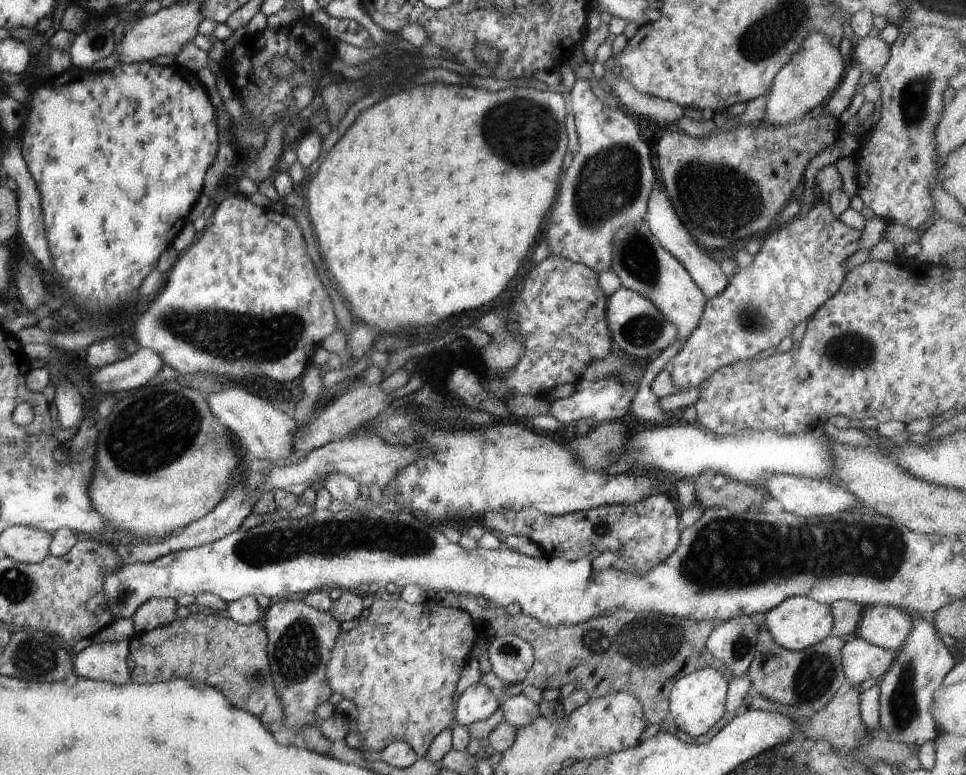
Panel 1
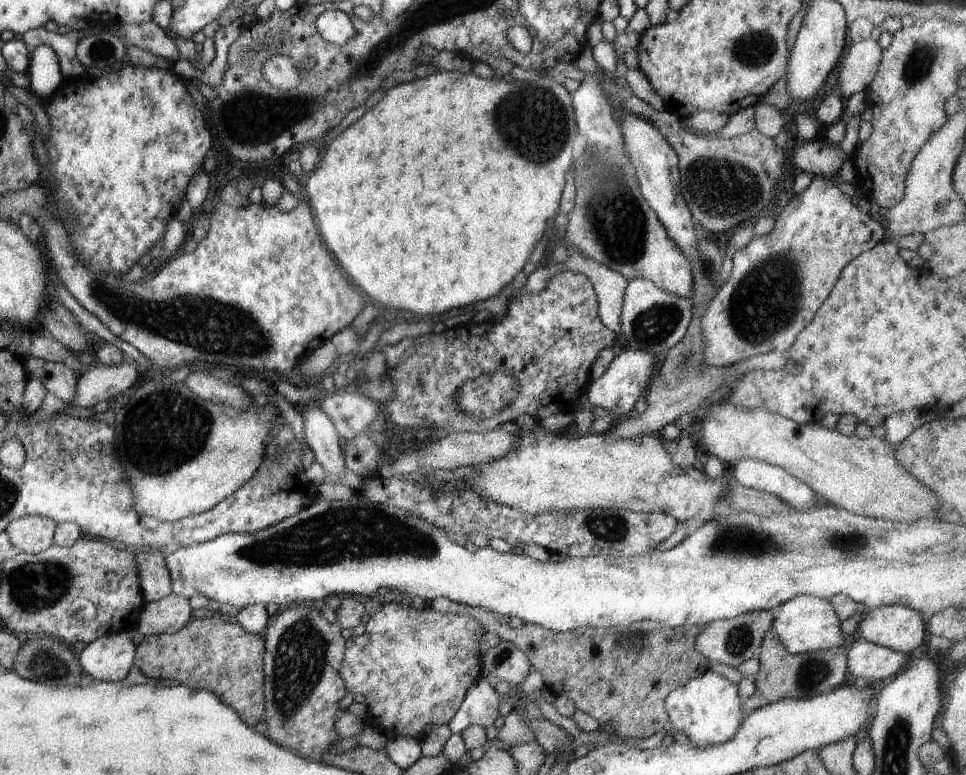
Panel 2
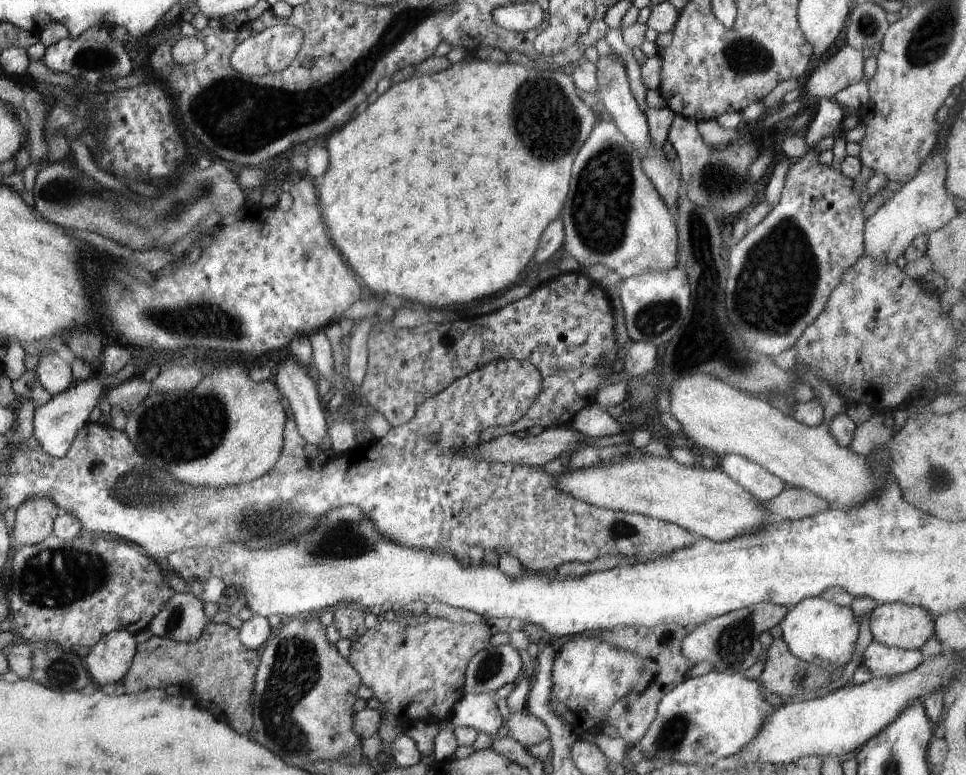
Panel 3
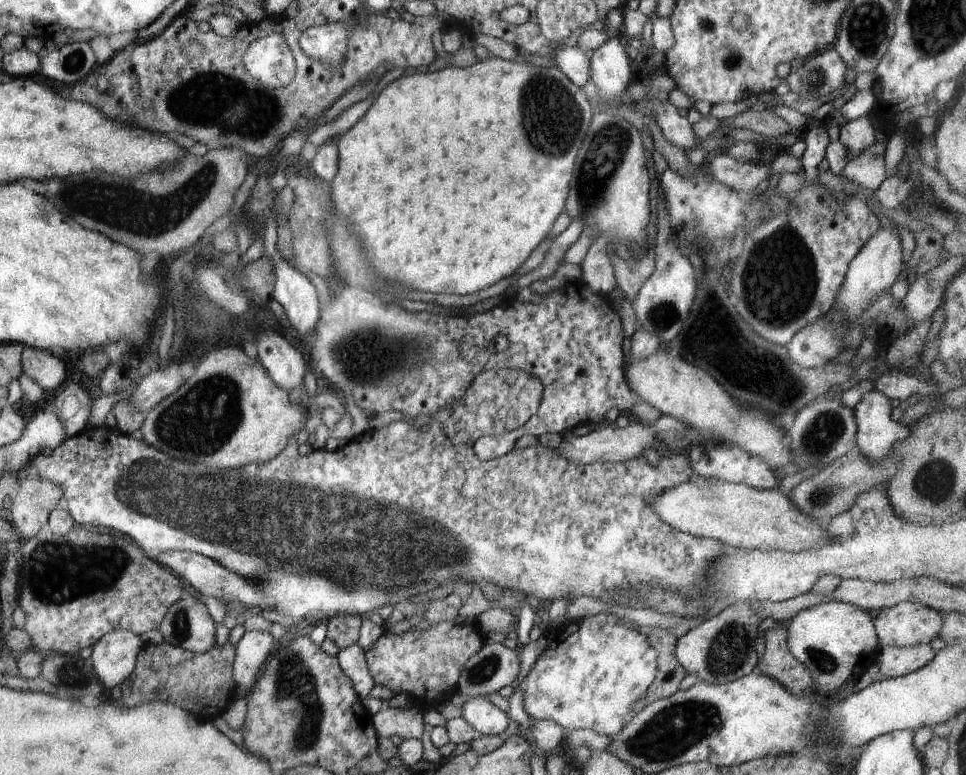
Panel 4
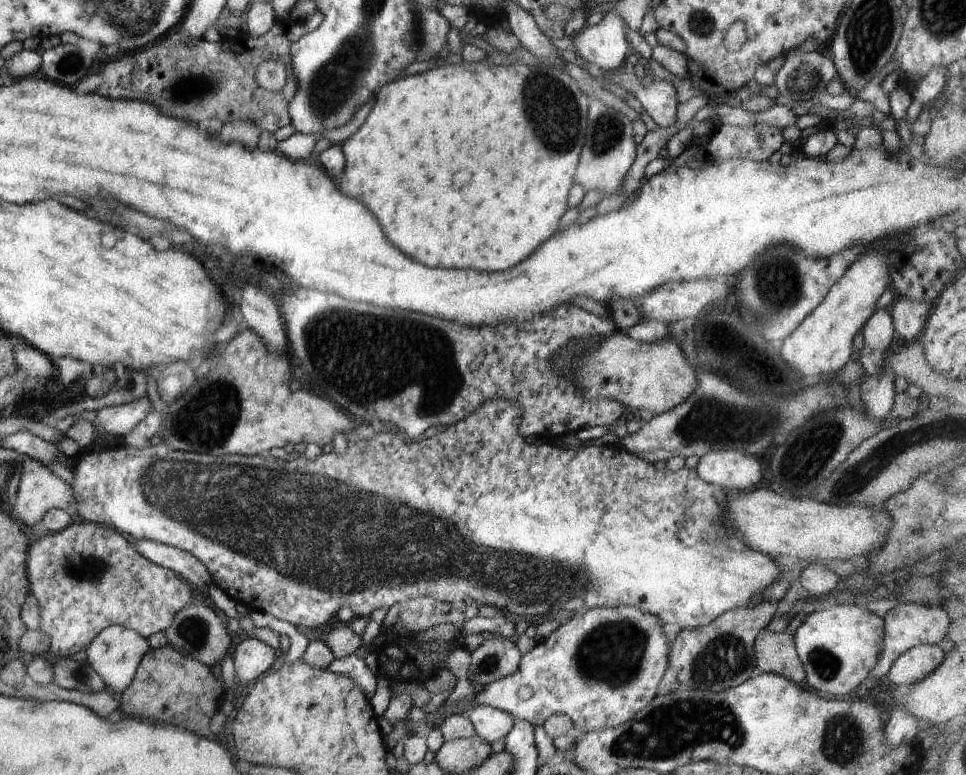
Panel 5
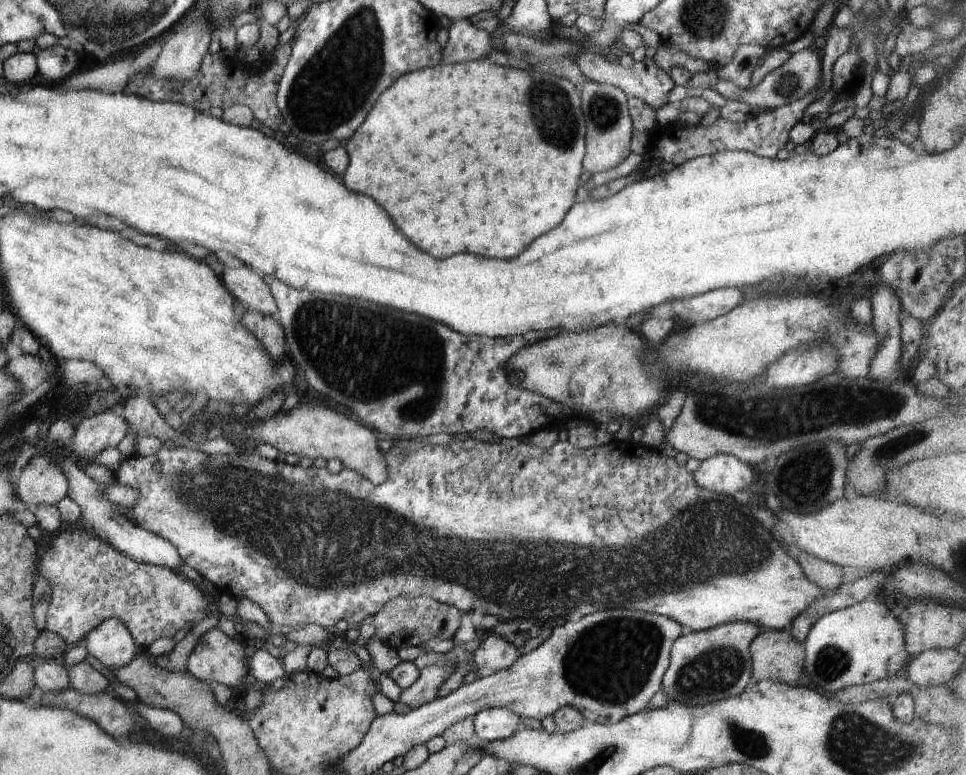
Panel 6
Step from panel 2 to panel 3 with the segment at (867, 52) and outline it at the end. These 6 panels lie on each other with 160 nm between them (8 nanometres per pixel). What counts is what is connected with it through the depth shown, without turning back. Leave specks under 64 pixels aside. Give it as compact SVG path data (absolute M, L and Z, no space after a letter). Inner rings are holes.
M846 45L822 64L815 63L809 69L804 90L819 100L841 98L846 87L862 80L866 60L862 53Z

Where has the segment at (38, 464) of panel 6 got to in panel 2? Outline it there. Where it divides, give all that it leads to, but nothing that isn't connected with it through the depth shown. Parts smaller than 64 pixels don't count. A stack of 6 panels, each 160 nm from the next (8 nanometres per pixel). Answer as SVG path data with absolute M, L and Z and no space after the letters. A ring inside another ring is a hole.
M28 515L13 520L5 530L18 552L38 554L55 544L56 525L49 518Z

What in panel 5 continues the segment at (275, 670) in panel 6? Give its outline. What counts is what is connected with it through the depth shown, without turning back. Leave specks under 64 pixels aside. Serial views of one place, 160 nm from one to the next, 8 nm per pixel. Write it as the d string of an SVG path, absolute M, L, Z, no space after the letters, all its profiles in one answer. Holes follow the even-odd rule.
M247 637L242 640L232 654L236 680L250 684L253 680L260 679L266 670L270 670L279 651L274 650L264 641Z

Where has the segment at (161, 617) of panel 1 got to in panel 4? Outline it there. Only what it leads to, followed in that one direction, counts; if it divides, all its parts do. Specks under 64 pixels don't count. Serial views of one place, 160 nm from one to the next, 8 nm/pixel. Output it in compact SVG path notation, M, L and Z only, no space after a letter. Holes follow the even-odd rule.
M186 594L170 607L159 630L166 643L191 653L204 654L216 644L214 619L200 599Z

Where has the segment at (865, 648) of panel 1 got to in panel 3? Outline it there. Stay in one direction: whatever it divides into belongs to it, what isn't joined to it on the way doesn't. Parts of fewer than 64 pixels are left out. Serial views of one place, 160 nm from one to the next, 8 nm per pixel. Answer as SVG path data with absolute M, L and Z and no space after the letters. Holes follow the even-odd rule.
M874 640L864 650L862 660L873 678L906 674L923 662L920 649L889 647Z

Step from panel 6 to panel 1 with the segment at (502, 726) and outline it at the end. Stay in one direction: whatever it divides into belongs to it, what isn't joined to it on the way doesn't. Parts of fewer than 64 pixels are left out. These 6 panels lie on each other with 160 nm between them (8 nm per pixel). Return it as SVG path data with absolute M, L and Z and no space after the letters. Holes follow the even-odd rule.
M479 681L460 695L455 717L459 725L467 727L472 723L489 719L499 706L498 697L493 696L491 689Z

